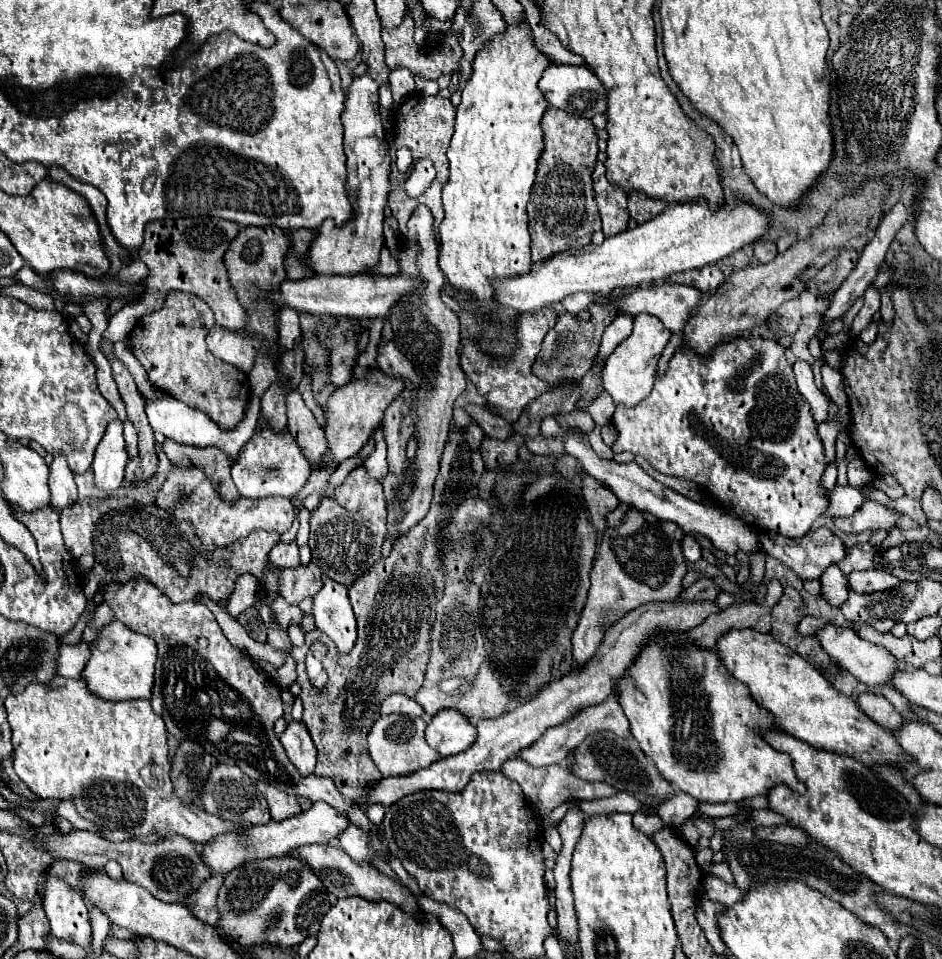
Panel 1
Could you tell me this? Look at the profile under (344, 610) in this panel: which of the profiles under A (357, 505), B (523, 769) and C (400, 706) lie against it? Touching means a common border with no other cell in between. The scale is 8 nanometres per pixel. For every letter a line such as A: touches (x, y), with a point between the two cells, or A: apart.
A: touches (336, 581)
B: apart
C: apart

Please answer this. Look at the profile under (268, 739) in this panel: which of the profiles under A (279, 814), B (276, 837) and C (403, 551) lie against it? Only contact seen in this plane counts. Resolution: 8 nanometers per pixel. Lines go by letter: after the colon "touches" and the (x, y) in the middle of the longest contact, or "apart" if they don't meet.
A: touches (278, 788)
B: touches (335, 807)
C: touches (332, 783)

